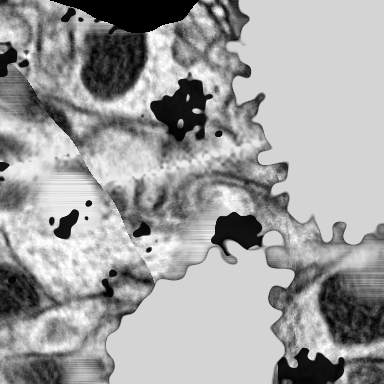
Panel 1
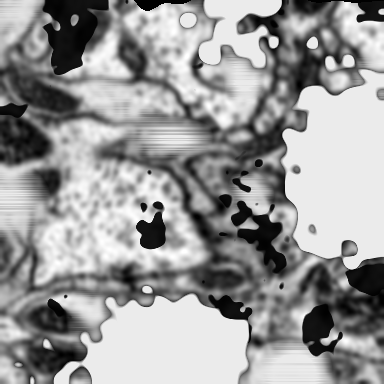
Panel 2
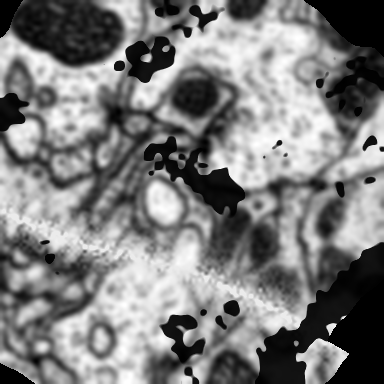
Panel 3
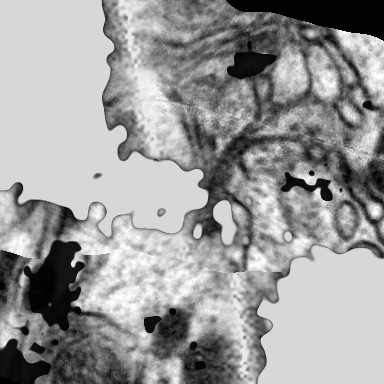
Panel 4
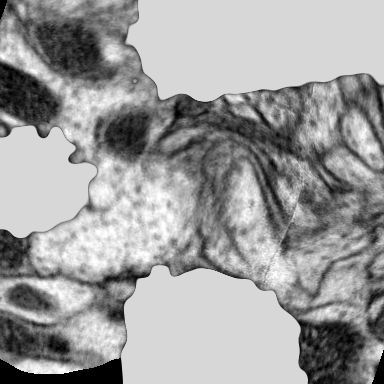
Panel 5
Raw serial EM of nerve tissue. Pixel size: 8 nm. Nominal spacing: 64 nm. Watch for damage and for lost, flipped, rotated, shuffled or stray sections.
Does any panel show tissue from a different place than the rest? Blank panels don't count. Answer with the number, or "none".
none

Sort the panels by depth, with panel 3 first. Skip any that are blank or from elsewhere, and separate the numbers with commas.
3, 1, 5, 4, 2

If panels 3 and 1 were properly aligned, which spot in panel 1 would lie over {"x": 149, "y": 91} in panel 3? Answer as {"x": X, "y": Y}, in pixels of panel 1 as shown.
{"x": 140, "y": 152}

